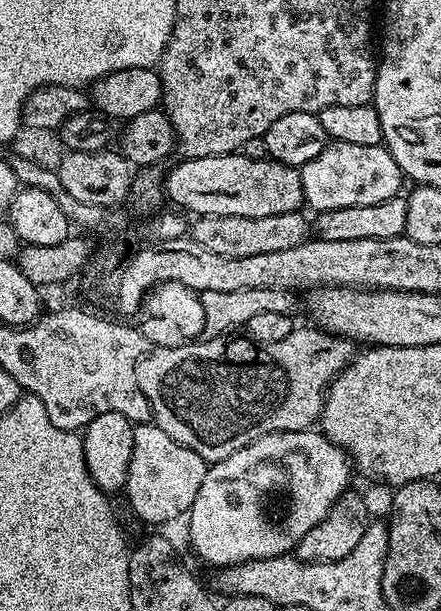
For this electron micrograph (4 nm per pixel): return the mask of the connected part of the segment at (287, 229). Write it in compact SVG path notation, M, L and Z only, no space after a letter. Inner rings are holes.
M301 212L264 215L263 217L204 213L193 218L194 221L188 229L188 236L196 243L200 243L200 247L208 251L216 251L216 255L228 255L232 259L269 255L271 251L288 251L288 247L296 247L307 240L308 221L305 221L302 216Z

